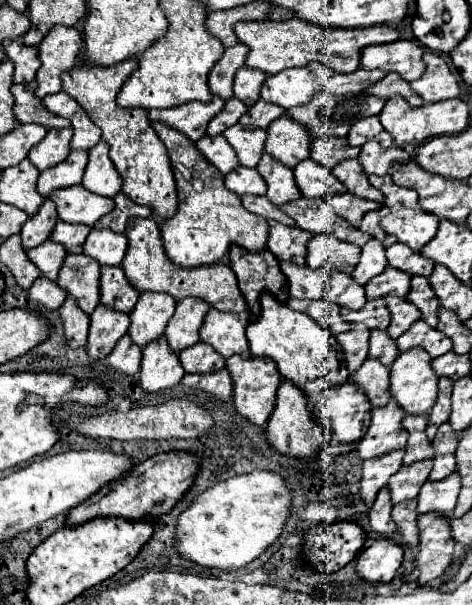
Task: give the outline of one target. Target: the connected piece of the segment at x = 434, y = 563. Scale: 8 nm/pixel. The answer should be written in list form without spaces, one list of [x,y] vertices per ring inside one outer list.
[[[422,514],[418,518],[420,552],[416,554],[416,566],[420,570],[418,584],[428,584],[440,578],[444,568],[452,562],[454,540],[450,534],[450,522],[438,514]]]

